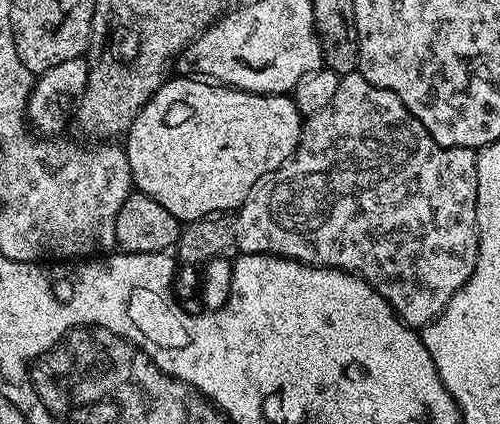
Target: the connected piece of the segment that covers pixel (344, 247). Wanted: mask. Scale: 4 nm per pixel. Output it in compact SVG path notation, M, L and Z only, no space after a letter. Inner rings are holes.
M357 70L351 72L350 74L339 77L339 79L337 89L334 93L334 98L331 98L330 102L328 102L322 110L318 110L318 112L313 114L313 116L309 116L303 121L300 130L300 141L298 142L294 155L291 156L291 158L289 158L288 161L278 170L274 170L269 176L263 176L263 178L254 185L251 194L244 199L243 204L240 205L238 211L235 213L234 223L236 225L236 248L244 254L257 252L263 256L284 256L287 260L297 260L303 264L314 264L317 268L339 268L342 272L351 272L353 276L358 276L360 279L366 281L375 292L382 294L382 298L385 302L392 305L397 316L399 316L409 328L420 330L423 329L424 325L432 323L437 316L442 314L442 310L446 306L446 302L450 302L450 298L454 298L456 291L468 281L470 274L474 274L476 255L480 249L480 232L476 228L476 199L478 198L478 166L476 165L477 149L443 148L442 146L438 146L434 142L432 135L424 129L422 122L418 118L414 118L410 114L410 110L406 110L406 106L398 98L398 94L394 94L385 88L379 88L373 84L368 84L366 82L366 78L360 71Z

